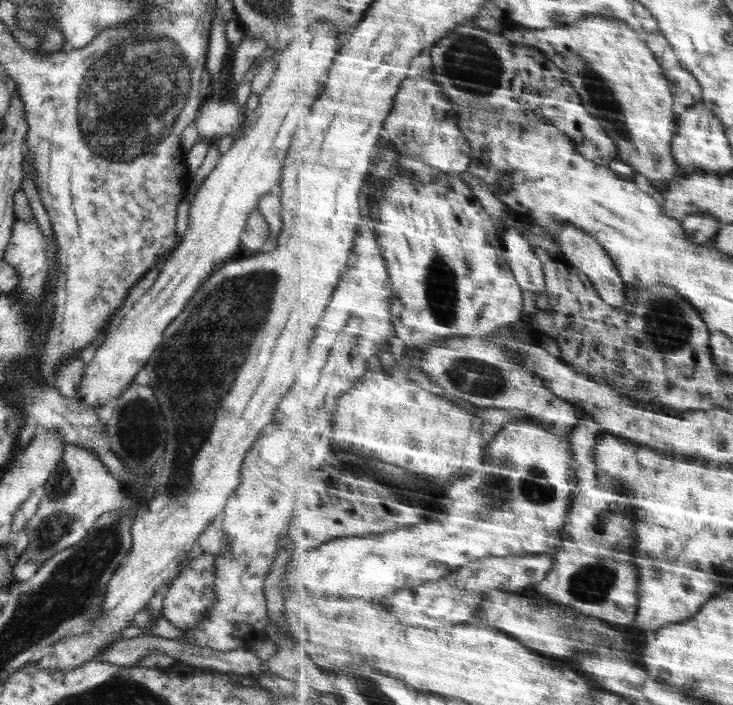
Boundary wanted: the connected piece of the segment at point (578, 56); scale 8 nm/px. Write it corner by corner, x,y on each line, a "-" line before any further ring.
608,13
606,15
593,14
580,21
564,24
562,28
528,29
517,25
516,28
506,28
500,33
514,41
538,46
548,58
552,58
558,66
562,66
566,70
566,74
570,74
570,78
574,78
574,86
578,86
582,100
586,102
586,106
590,106
590,112
602,120
602,126
606,126
606,130
610,130
610,137
618,143
621,150
619,158
628,162
638,173
648,178
656,191
665,192
669,182
673,182
675,178
688,176
678,166
673,154
674,137
678,134
680,116
674,113
676,98
669,75
666,74
665,67
658,60
657,54
654,54
650,48
646,36
638,33
629,22

